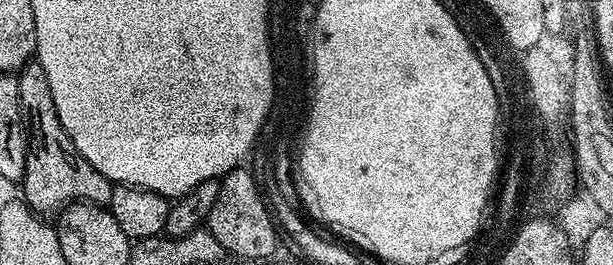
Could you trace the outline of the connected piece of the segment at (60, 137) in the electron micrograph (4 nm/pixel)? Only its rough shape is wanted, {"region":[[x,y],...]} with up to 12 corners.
{"region":[[37,62],[17,73],[28,129],[25,203],[109,205],[115,185],[78,153]]}

